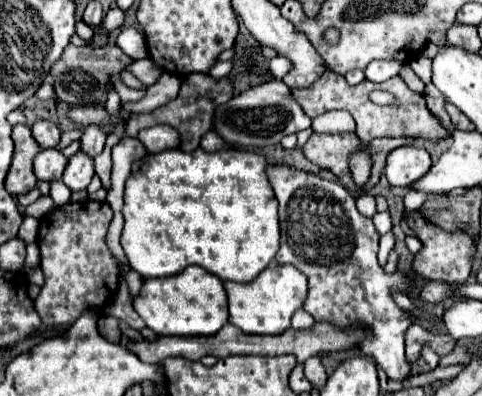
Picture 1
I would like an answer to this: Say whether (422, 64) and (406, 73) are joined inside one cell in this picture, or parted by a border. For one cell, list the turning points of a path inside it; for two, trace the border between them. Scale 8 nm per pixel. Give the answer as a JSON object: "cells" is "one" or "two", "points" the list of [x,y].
{"cells":"two","points":[[410,64],[410,67],[412,67],[413,71],[418,75],[418,77],[422,79],[425,86]]}

